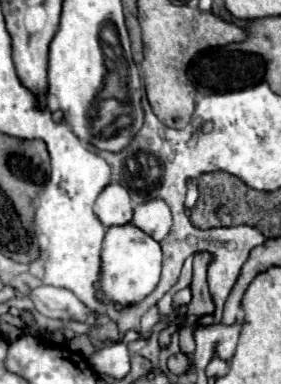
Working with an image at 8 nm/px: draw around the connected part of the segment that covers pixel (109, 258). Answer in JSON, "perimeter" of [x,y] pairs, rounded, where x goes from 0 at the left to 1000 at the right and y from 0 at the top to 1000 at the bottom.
{"perimeter":[[[473,578],[431,589],[388,589],[367,625],[367,724],[352,734],[352,766],[388,792],[473,792],[537,766],[573,714],[573,635],[488,594]]]}

